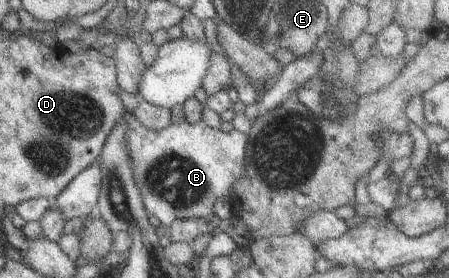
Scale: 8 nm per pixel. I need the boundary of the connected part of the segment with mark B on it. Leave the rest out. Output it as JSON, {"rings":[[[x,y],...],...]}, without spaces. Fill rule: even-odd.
{"rings":[[[126,111],[120,120],[125,124],[124,148],[144,212],[147,216],[156,218],[165,228],[176,220],[211,216],[217,198],[229,196],[232,187],[244,176],[244,157],[248,142],[245,133],[234,129],[221,132],[220,129],[206,126],[201,120],[187,123],[184,118],[163,129],[147,129]]]}

